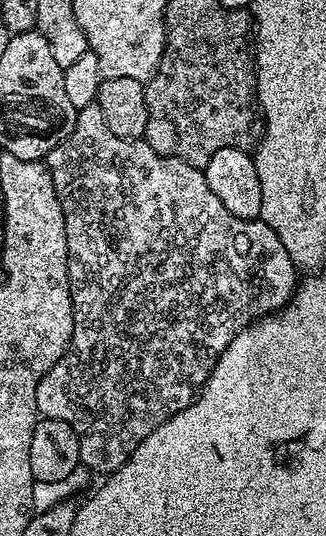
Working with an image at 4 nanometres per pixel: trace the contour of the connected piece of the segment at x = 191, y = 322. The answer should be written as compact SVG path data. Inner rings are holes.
M97 105L89 106L78 111L78 119L74 125L73 132L64 139L60 144L56 144L56 148L52 148L52 152L48 152L44 159L46 167L50 169L52 176L52 184L56 188L56 196L62 205L64 212L64 228L66 229L66 239L68 240L68 276L70 277L70 295L74 301L74 331L70 337L70 347L62 353L62 358L47 374L40 380L40 384L36 388L36 404L38 412L42 418L51 418L52 420L60 420L64 424L68 424L78 434L78 443L80 444L80 452L78 457L81 465L87 471L95 470L101 476L109 476L114 474L124 463L130 461L132 452L135 448L148 437L148 435L156 429L160 424L167 422L172 416L176 416L176 412L180 412L184 408L188 408L191 402L194 401L203 384L208 380L208 376L212 372L212 368L216 364L216 360L224 352L224 348L228 348L238 331L243 326L248 326L255 322L257 318L264 317L265 314L272 314L276 310L281 310L282 306L294 295L296 285L296 268L292 264L292 260L288 256L288 248L284 248L284 244L280 244L280 236L276 236L276 232L272 228L268 228L260 220L251 220L248 218L237 218L232 216L232 212L228 212L228 208L224 208L224 204L220 204L220 199L216 196L216 192L212 192L212 188L208 188L208 180L205 173L201 169L194 166L189 166L186 162L181 162L176 158L166 158L163 155L158 155L156 151L149 146L145 140L135 140L133 138L121 138L116 136L108 128L108 124L102 119L101 112L98 111Z

